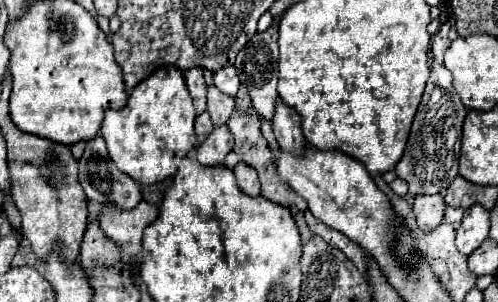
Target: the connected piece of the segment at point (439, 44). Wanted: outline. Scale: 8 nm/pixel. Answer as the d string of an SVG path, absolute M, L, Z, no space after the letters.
M445 22L439 28L439 32L433 36L433 40L431 40L431 56L433 56L435 64L443 64L443 54L445 54L445 50L451 44L451 40L447 38L447 34L449 34L449 22Z

